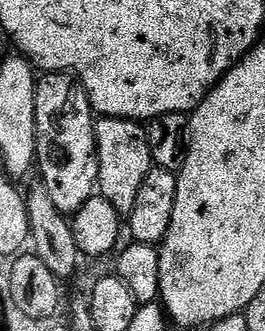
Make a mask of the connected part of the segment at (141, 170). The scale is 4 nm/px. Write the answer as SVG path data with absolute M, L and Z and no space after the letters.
M105 115L96 120L96 157L98 158L99 195L120 211L121 217L128 217L134 210L134 202L138 202L138 189L146 182L146 174L154 167L150 146L148 145L148 129L143 123L125 120L123 116Z

